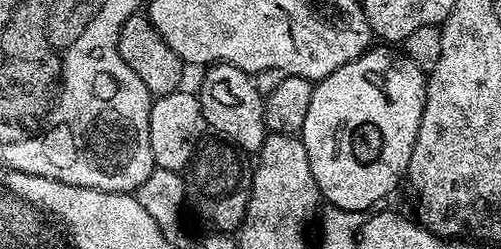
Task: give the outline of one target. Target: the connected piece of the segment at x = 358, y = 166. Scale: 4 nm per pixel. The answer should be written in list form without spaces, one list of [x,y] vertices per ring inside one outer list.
[[[370,47],[359,58],[347,62],[347,66],[339,66],[339,70],[314,83],[311,106],[299,133],[322,197],[330,205],[345,211],[368,213],[377,206],[372,204],[379,203],[400,180],[402,183],[406,179],[415,138],[419,134],[419,122],[423,118],[426,73],[415,66],[404,51],[392,52],[389,49],[392,47],[377,47]]]

